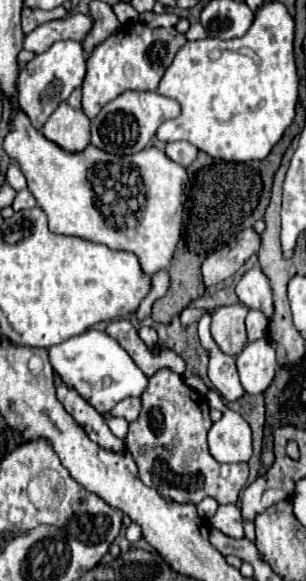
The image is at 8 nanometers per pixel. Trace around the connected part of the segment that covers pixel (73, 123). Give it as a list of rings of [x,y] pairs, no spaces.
[[[77,88],[67,102],[57,106],[57,110],[43,124],[41,132],[67,152],[81,152],[87,148],[89,118],[81,110],[81,88]]]

